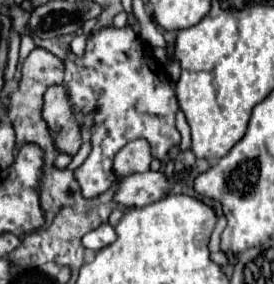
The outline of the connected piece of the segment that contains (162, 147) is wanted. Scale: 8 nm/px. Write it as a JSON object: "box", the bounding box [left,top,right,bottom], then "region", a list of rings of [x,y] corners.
{"box":[65,27,181,199],"region":[[[105,27],[99,33],[93,33],[87,39],[85,57],[77,57],[77,55],[71,53],[65,59],[65,67],[71,73],[71,81],[65,87],[69,91],[69,97],[71,97],[73,107],[77,111],[91,111],[91,113],[95,113],[95,127],[91,131],[93,151],[85,159],[85,163],[75,169],[75,179],[81,185],[83,197],[87,197],[87,199],[97,197],[97,195],[105,193],[115,183],[117,177],[115,177],[115,173],[111,169],[113,157],[129,141],[133,141],[137,137],[147,139],[149,145],[151,145],[151,149],[153,149],[153,155],[157,159],[163,159],[173,145],[179,145],[181,135],[175,129],[175,113],[179,109],[179,103],[177,103],[175,91],[173,91],[171,83],[169,83],[169,77],[165,73],[165,67],[159,65],[159,61],[153,57],[151,47],[139,37],[139,33],[135,29],[131,29],[131,27],[123,27],[123,29]]]}

